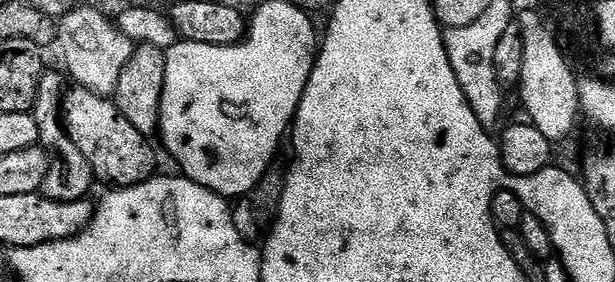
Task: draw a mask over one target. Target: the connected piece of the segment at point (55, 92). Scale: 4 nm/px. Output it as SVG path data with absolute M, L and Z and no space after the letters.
M49 69L42 74L37 90L37 99L33 103L31 114L35 125L39 125L40 146L49 152L49 168L47 169L47 177L43 177L40 194L46 195L51 201L70 203L86 198L90 194L89 190L95 187L95 180L91 165L87 165L87 157L83 157L83 153L79 153L79 149L75 149L71 137L65 131L61 101L65 98L67 79L60 70L58 71Z

